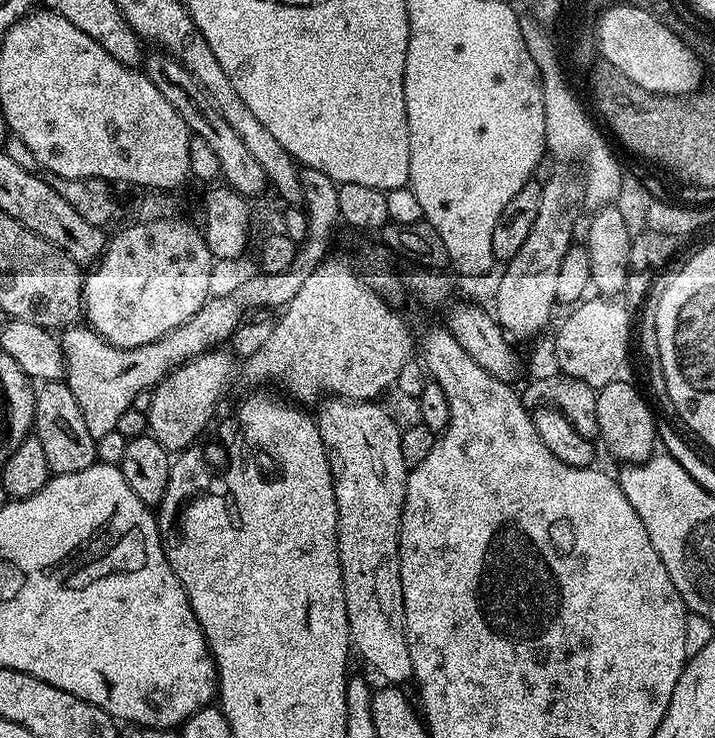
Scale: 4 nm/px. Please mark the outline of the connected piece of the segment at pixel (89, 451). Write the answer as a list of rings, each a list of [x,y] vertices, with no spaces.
[[[63,379],[45,380],[35,389],[36,423],[34,435],[42,442],[42,451],[46,454],[48,471],[52,474],[74,474],[86,470],[97,463],[96,437],[90,434],[86,418],[82,418],[82,406],[78,406],[70,386]]]

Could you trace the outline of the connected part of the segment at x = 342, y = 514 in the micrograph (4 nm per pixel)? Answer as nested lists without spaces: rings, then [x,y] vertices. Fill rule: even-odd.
[[[328,398],[320,406],[320,413],[315,413],[314,419],[322,434],[322,442],[328,447],[334,498],[338,506],[338,554],[346,594],[350,644],[355,651],[356,648],[360,651],[361,658],[384,679],[381,681],[400,686],[405,683],[403,680],[413,679],[404,629],[404,595],[400,577],[400,519],[410,471],[406,462],[402,462],[402,428],[396,425],[395,418],[380,402]]]

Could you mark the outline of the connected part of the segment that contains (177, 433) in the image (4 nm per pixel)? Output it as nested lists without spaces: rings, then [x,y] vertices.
[[[213,350],[195,356],[165,376],[151,389],[148,432],[170,454],[179,454],[197,443],[200,431],[212,420],[216,403],[224,396],[232,380],[232,356],[224,350]]]

